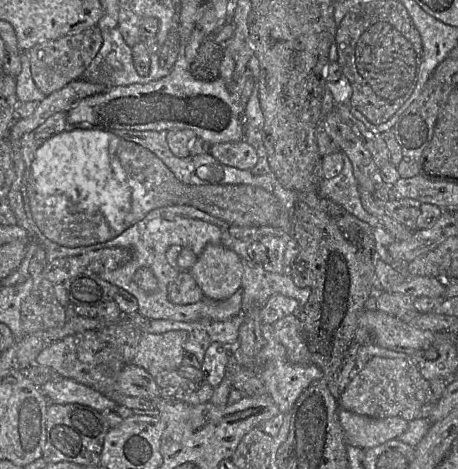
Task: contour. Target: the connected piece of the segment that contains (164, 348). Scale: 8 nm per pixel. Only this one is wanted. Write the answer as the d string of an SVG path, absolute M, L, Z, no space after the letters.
M169 331L162 334L144 332L141 334L134 358L127 364L134 364L144 369L154 378L165 370L176 368L184 359L193 359L193 355L184 350L185 336L186 333L181 331Z

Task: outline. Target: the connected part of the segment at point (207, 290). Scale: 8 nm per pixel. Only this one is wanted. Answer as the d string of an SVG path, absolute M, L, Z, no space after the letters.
M208 243L188 270L203 291L203 297L212 300L226 300L240 291L243 278L243 260L233 250L222 244Z

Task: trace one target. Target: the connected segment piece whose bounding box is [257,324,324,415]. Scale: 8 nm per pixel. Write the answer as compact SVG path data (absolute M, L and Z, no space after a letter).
M271 325L262 327L264 346L257 354L257 369L259 375L266 385L268 394L277 404L280 413L286 414L289 407L293 404L299 394L313 381L324 376L323 370L315 365L292 363L288 359L286 348L277 339Z

